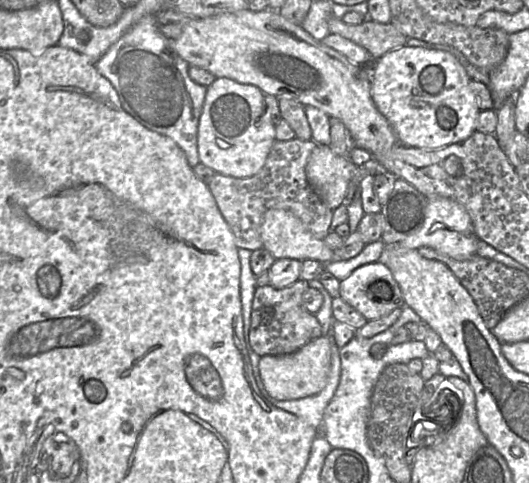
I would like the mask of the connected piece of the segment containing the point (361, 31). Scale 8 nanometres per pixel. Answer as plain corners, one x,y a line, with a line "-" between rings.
335,16
328,21
330,33
339,34
365,48
374,60
406,45
408,38
393,24
381,24
367,18
362,24
350,25

